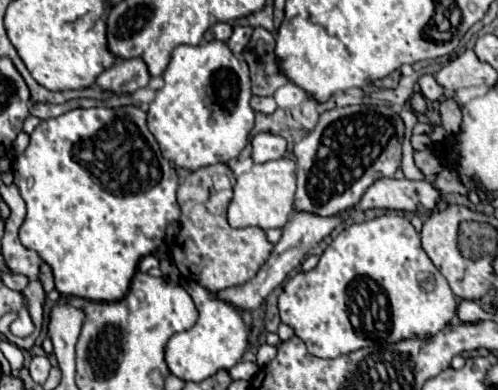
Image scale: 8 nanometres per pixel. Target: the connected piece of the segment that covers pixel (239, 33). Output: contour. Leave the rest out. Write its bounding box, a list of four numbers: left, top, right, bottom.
[228,25,252,55]

